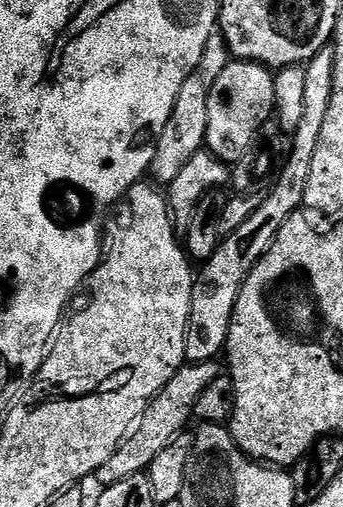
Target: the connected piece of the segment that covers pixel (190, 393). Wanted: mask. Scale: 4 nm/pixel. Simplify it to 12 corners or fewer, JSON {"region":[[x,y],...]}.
{"region":[[220,363],[182,364],[95,480],[148,470],[188,429]]}

